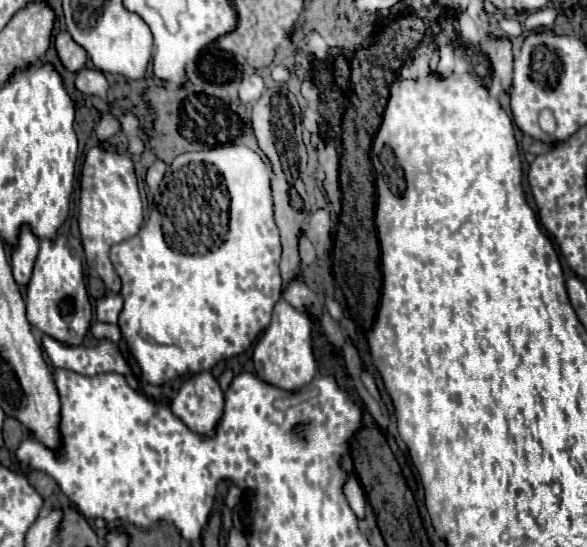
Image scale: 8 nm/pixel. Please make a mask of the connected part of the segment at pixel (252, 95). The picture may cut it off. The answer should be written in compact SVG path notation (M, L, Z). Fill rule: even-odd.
M248 75L242 79L240 83L240 99L242 103L248 103L248 101L258 101L258 97L262 95L264 91L264 83L262 83L262 77L260 75Z

